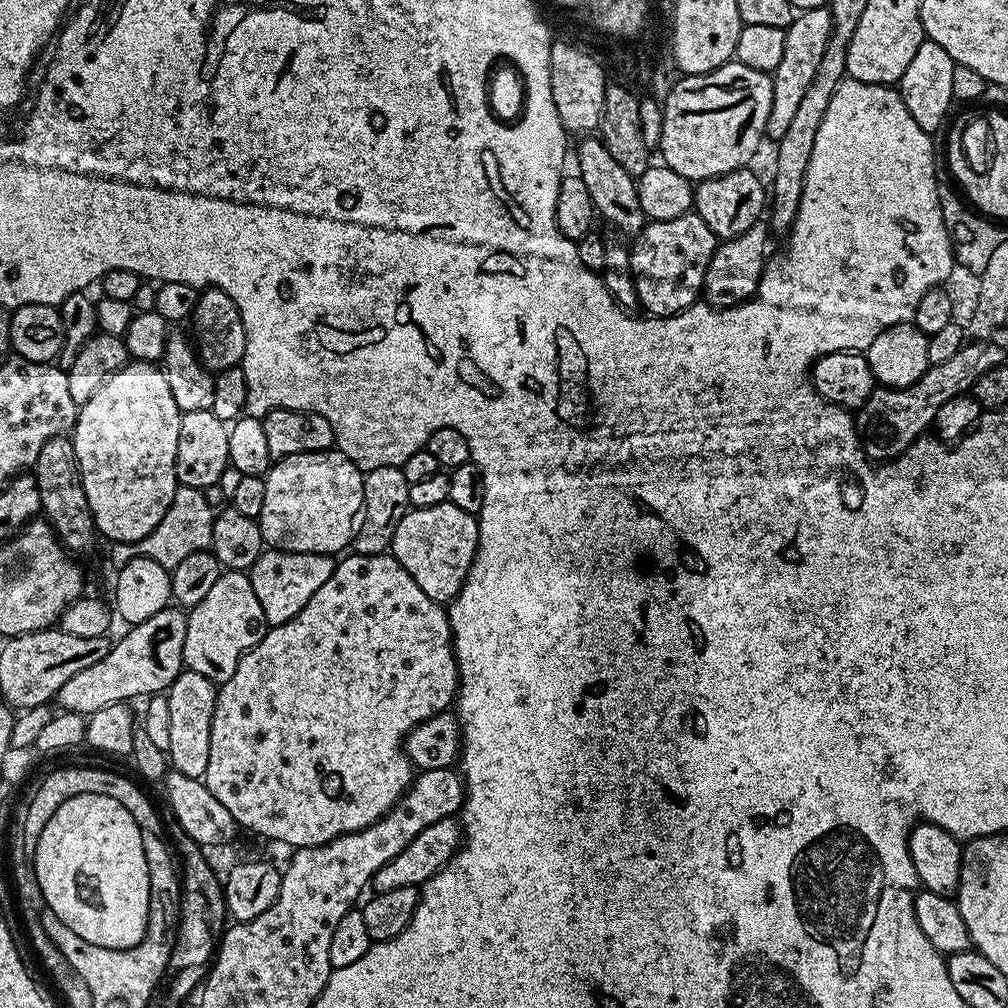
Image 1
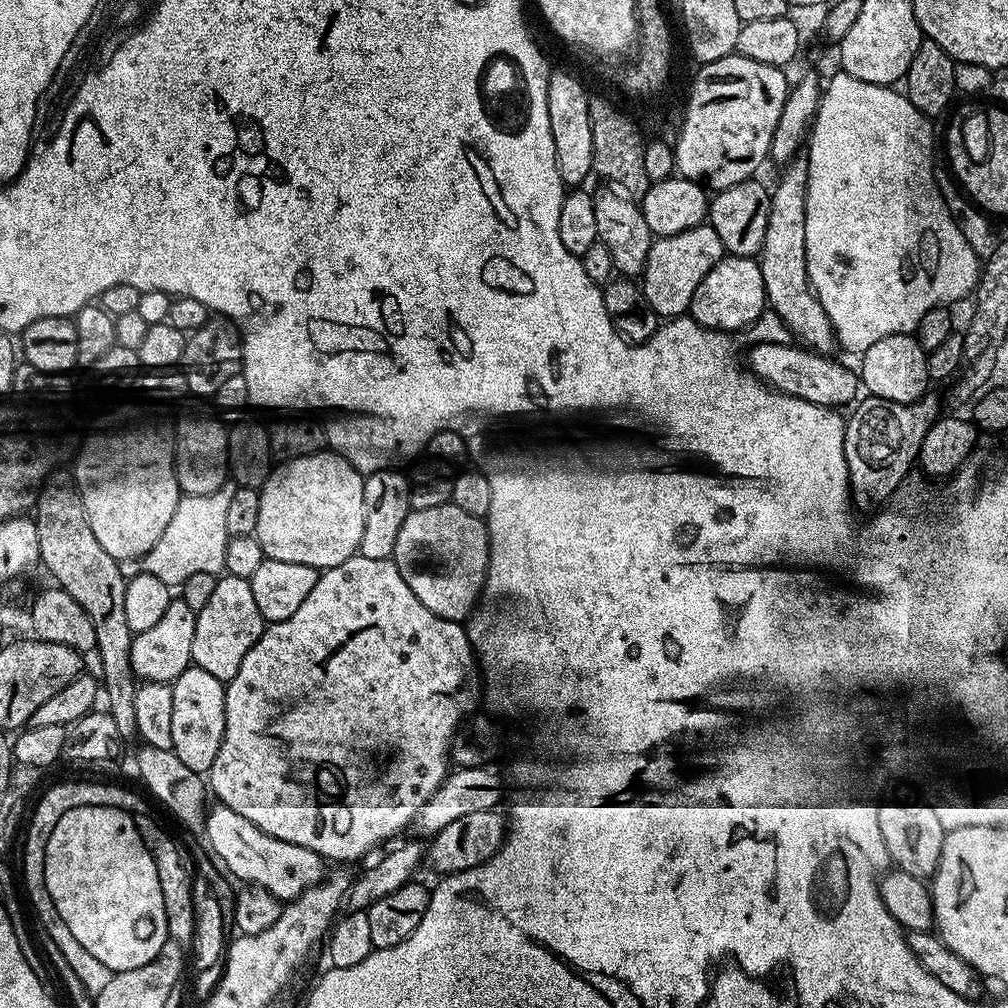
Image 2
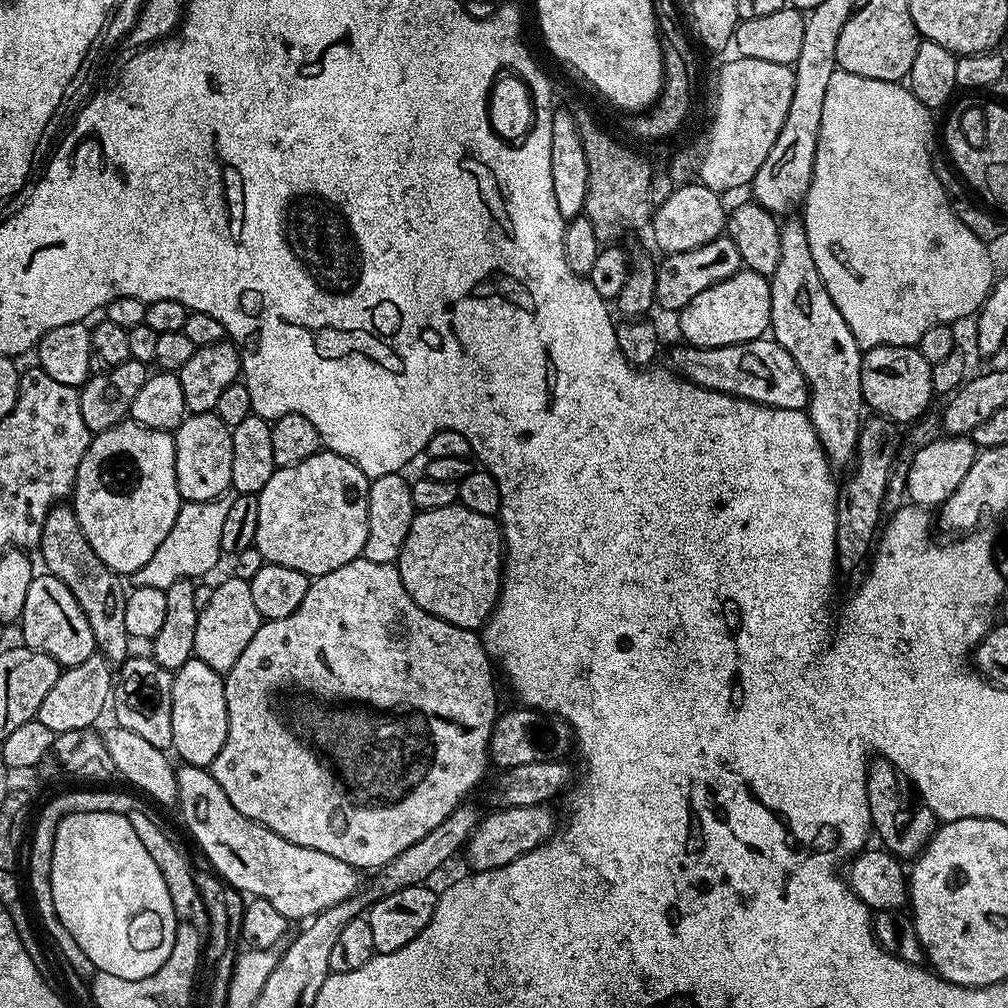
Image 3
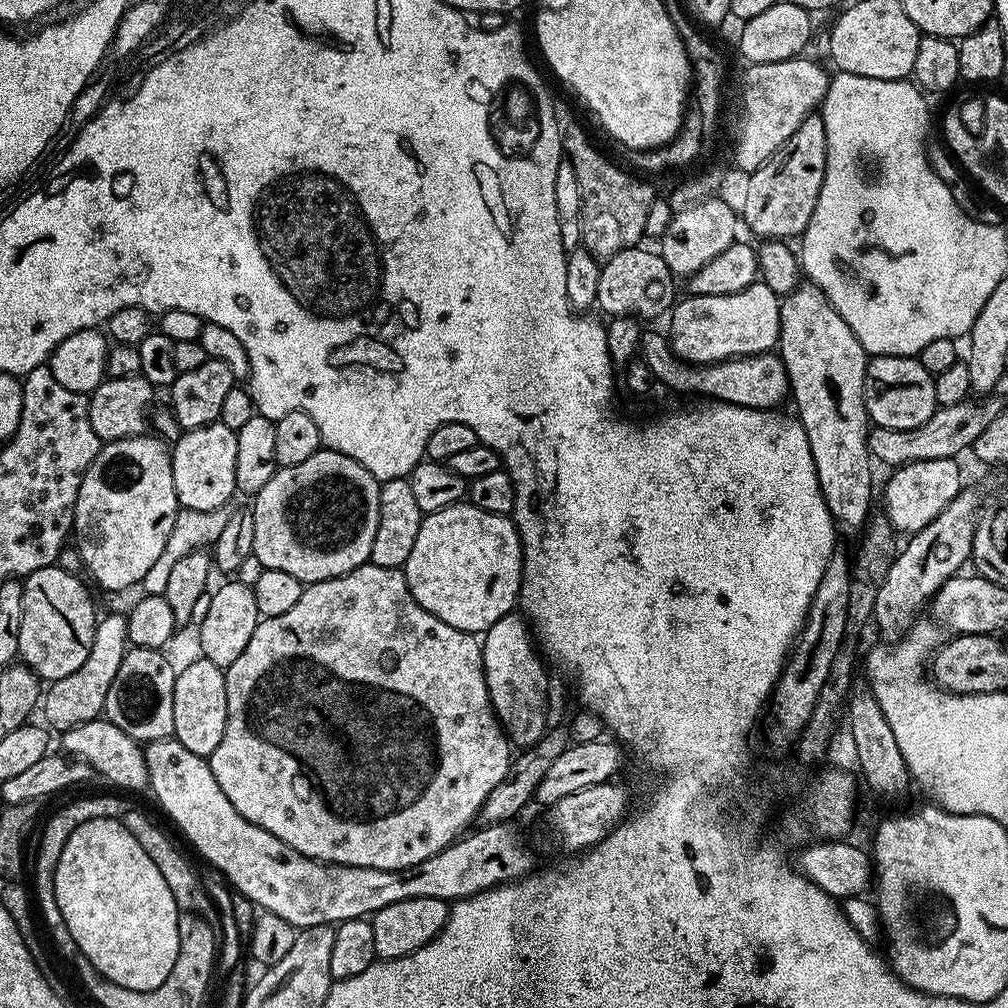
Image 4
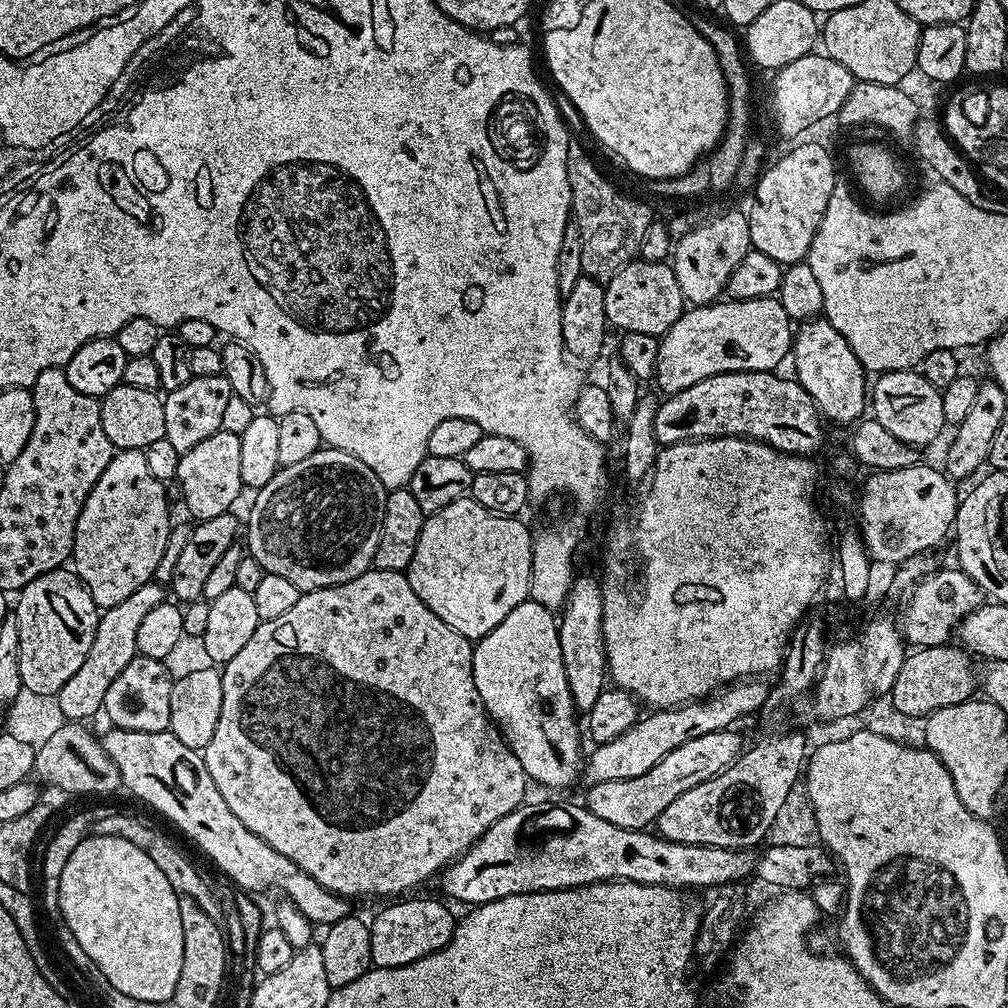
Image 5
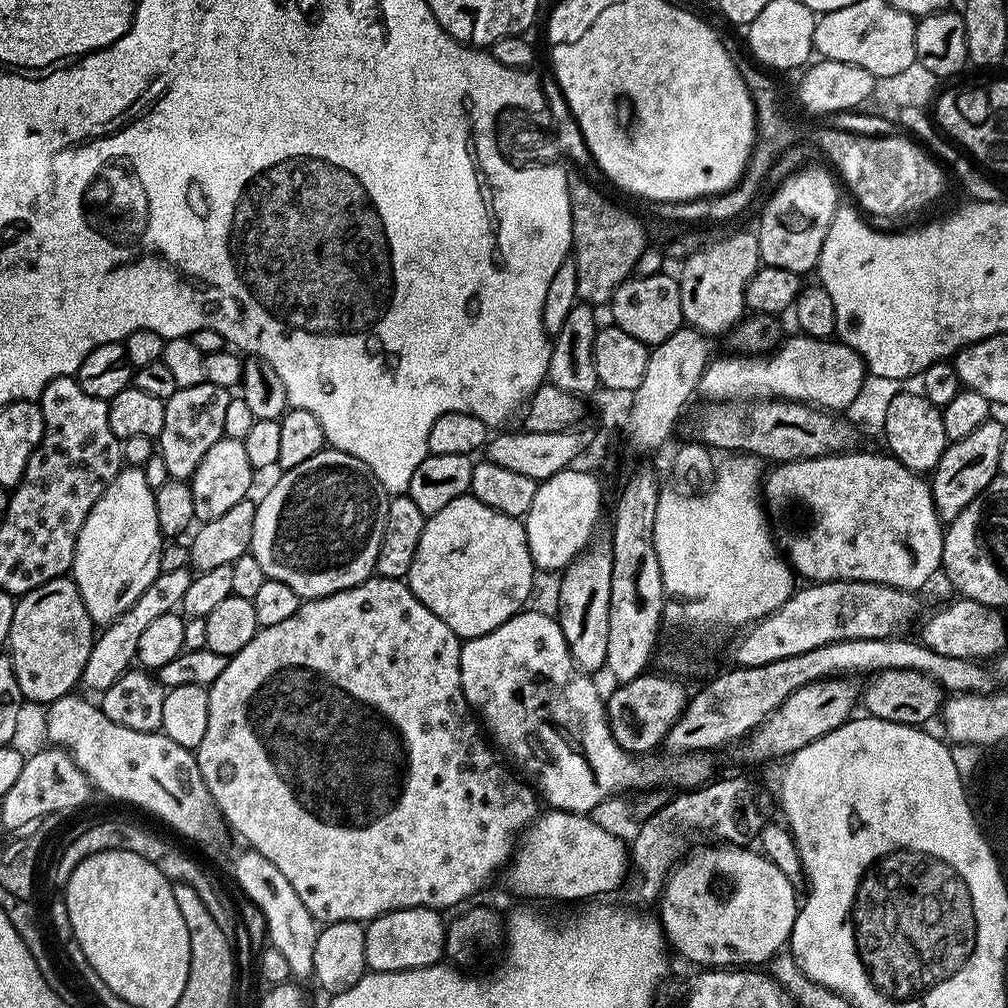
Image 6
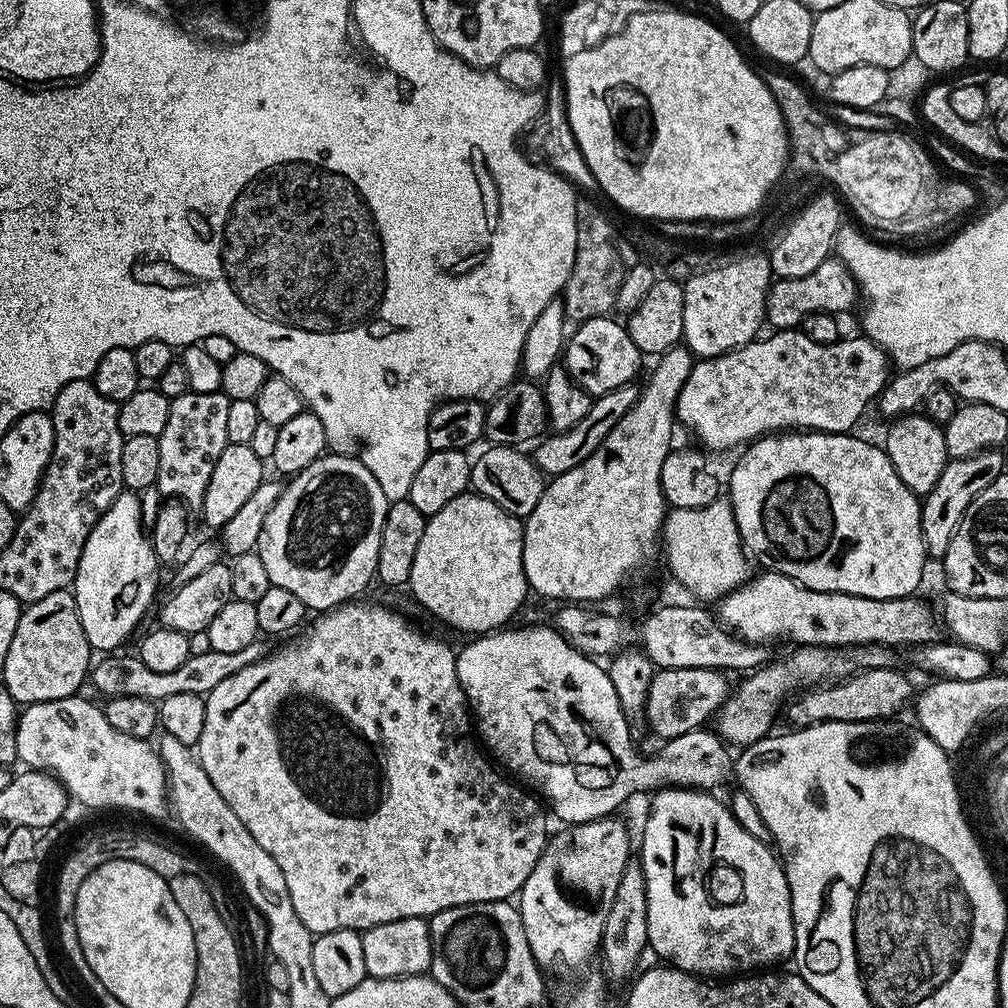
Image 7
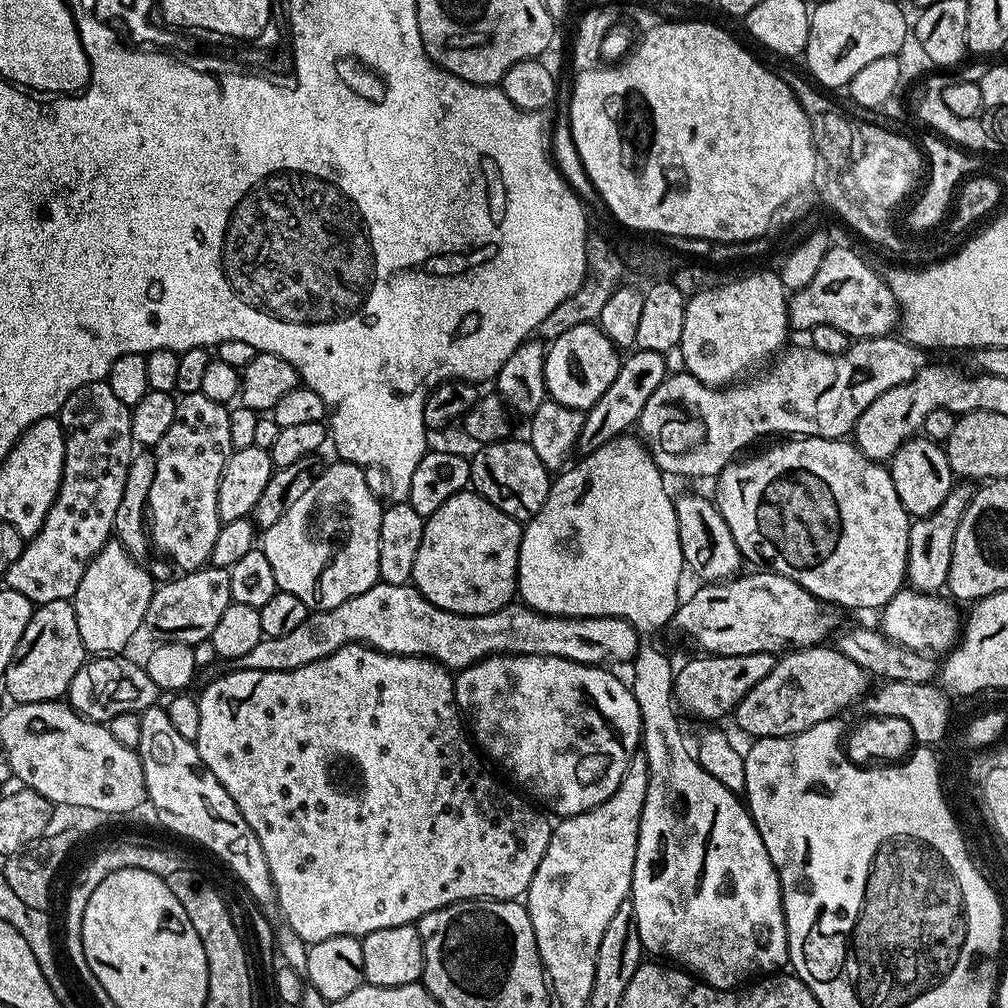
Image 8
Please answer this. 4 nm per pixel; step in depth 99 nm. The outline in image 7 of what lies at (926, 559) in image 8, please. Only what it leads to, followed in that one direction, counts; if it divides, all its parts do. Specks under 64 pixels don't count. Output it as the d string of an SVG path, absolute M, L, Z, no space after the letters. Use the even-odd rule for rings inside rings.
M987 448L964 460L949 459L948 465L942 470L942 478L934 486L934 490L923 497L920 505L922 518L922 538L924 551L929 557L942 558L966 514L970 510L970 502L990 486L998 477L1005 475L1004 456L1000 448Z

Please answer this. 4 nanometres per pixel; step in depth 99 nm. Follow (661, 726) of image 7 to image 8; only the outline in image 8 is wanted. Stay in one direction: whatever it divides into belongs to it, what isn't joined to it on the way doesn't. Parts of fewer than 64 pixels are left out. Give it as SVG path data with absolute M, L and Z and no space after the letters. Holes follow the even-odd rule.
M755 652L741 656L714 656L704 654L701 660L688 660L679 665L674 676L674 700L681 709L700 720L720 720L724 715L735 713L736 705L748 691L753 690L762 678L770 674L777 663L777 657L771 652Z

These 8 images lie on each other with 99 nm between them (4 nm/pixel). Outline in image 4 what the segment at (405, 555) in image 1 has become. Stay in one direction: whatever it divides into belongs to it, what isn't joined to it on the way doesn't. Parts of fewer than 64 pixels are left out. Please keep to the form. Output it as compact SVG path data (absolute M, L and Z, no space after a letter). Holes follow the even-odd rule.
M467 502L450 504L437 512L429 512L418 526L418 538L414 546L410 549L410 558L406 558L402 569L408 588L412 592L412 597L420 603L426 611L442 618L450 626L454 626L463 632L473 634L483 634L488 631L494 622L498 622L503 616L509 615L517 607L520 598L520 579L524 577L524 548L520 545L520 535L516 533L516 523L511 516L499 516L498 514L486 514L486 510L478 510L478 506Z

